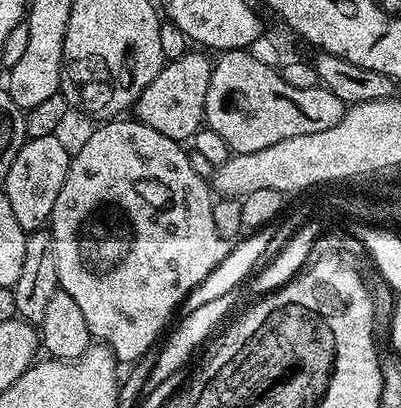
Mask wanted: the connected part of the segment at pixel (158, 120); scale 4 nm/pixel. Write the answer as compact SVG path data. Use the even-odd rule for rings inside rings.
M190 49L177 59L168 60L159 77L155 77L155 81L151 81L151 85L147 85L147 89L143 89L137 98L135 118L143 125L151 125L155 133L163 133L163 137L178 141L192 140L205 121L207 85L211 85L213 72L213 63L207 56L200 50Z

